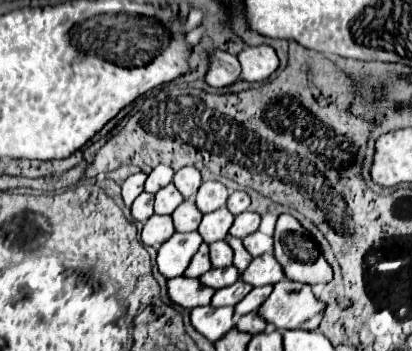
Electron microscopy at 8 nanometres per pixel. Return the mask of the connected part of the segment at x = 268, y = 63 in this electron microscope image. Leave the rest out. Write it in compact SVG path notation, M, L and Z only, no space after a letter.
M248 46L238 54L238 60L242 64L242 80L246 82L264 82L280 66L272 46Z

